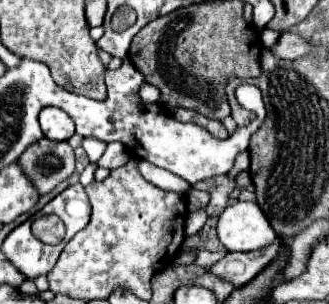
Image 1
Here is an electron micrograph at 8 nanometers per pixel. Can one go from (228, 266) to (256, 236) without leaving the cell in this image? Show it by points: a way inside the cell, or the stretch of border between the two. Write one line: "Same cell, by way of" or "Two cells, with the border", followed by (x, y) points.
Two cells, with the border (228, 252), (257, 251), (257, 249), (264, 249), (269, 247), (269, 245), (272, 245), (278, 238)

